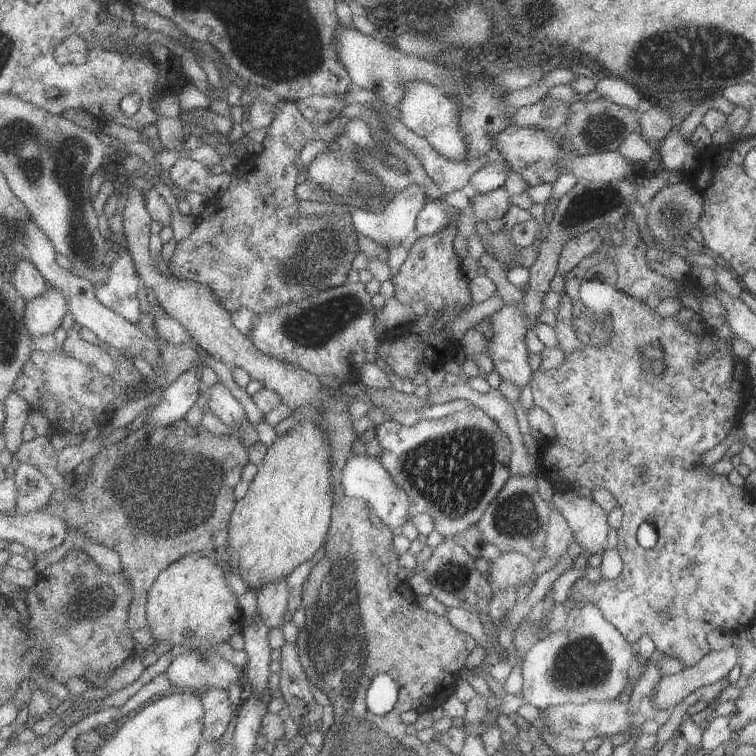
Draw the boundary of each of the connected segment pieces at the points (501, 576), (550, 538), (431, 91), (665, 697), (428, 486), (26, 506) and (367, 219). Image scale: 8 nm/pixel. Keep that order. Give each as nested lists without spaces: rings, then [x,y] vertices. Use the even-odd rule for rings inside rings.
[[[517,552],[502,553],[492,559],[492,568],[488,572],[488,582],[493,591],[519,590],[529,580],[537,578],[534,574],[535,563]]]
[[[550,507],[550,518],[546,524],[546,544],[544,557],[556,560],[570,554],[570,545],[574,543],[574,533],[560,510]]]
[[[426,80],[410,82],[406,86],[406,90],[408,90],[406,98],[399,106],[401,119],[406,126],[427,138],[446,158],[457,161],[464,160],[468,156],[468,148],[466,148],[464,136],[458,126],[458,114],[462,108],[445,91]]]
[[[732,645],[724,650],[711,650],[696,666],[684,668],[672,675],[663,675],[650,698],[652,708],[666,710],[676,706],[694,690],[722,681],[739,662],[737,648]]]
[[[472,405],[468,410],[457,411],[440,419],[421,420],[412,427],[390,420],[379,425],[376,433],[376,438],[384,448],[384,466],[412,496],[412,514],[431,515],[434,529],[447,539],[474,527],[487,508],[495,502],[504,484],[511,479],[511,455],[514,454],[511,439],[482,408]]]
[[[24,462],[19,466],[14,477],[20,490],[17,512],[30,514],[30,512],[46,510],[57,490],[48,476],[38,466]]]
[[[411,182],[406,189],[395,194],[392,204],[386,206],[384,210],[370,212],[357,206],[352,209],[352,213],[356,228],[361,234],[372,238],[379,245],[384,244],[384,248],[387,247],[391,250],[393,247],[400,246],[417,229],[420,213],[430,201],[431,199],[426,195],[425,189],[416,182]]]

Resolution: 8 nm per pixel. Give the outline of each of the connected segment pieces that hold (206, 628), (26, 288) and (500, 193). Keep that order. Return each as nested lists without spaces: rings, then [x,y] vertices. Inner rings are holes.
[[[196,552],[176,561],[162,572],[149,594],[150,628],[158,642],[171,646],[205,649],[228,642],[246,627],[245,614],[238,606],[238,596],[230,588],[226,572],[218,561],[204,552]]]
[[[29,254],[21,256],[14,275],[11,277],[14,279],[18,290],[20,290],[20,294],[28,300],[42,296],[50,290],[49,280],[42,274],[40,268],[34,264]]]
[[[504,187],[484,194],[471,193],[470,197],[472,204],[470,215],[477,222],[484,222],[487,218],[488,220],[502,218],[511,205],[511,194]]]

